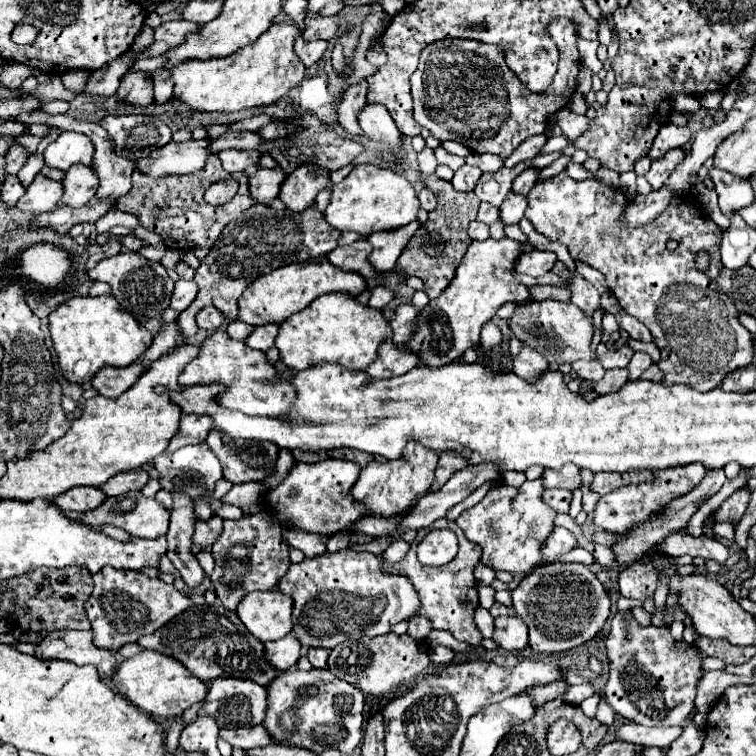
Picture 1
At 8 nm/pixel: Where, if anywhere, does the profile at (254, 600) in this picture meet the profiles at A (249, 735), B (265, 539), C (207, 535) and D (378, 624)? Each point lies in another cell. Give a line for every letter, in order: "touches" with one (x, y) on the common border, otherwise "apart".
A: apart
B: touches (250, 592)
C: apart
D: touches (292, 606)

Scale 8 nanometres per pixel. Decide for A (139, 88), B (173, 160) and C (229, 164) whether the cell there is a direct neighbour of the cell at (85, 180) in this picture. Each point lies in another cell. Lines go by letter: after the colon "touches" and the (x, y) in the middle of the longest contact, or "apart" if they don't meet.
A: apart
B: apart
C: apart

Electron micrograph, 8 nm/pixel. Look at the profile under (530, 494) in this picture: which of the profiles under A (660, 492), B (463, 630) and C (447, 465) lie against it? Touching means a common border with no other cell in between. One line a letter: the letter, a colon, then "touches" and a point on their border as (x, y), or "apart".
A: apart
B: touches (470, 540)
C: apart

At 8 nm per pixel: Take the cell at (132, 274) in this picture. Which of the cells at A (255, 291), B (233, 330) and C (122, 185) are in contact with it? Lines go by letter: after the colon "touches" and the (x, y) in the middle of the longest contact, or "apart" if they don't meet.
A: apart
B: apart
C: apart

